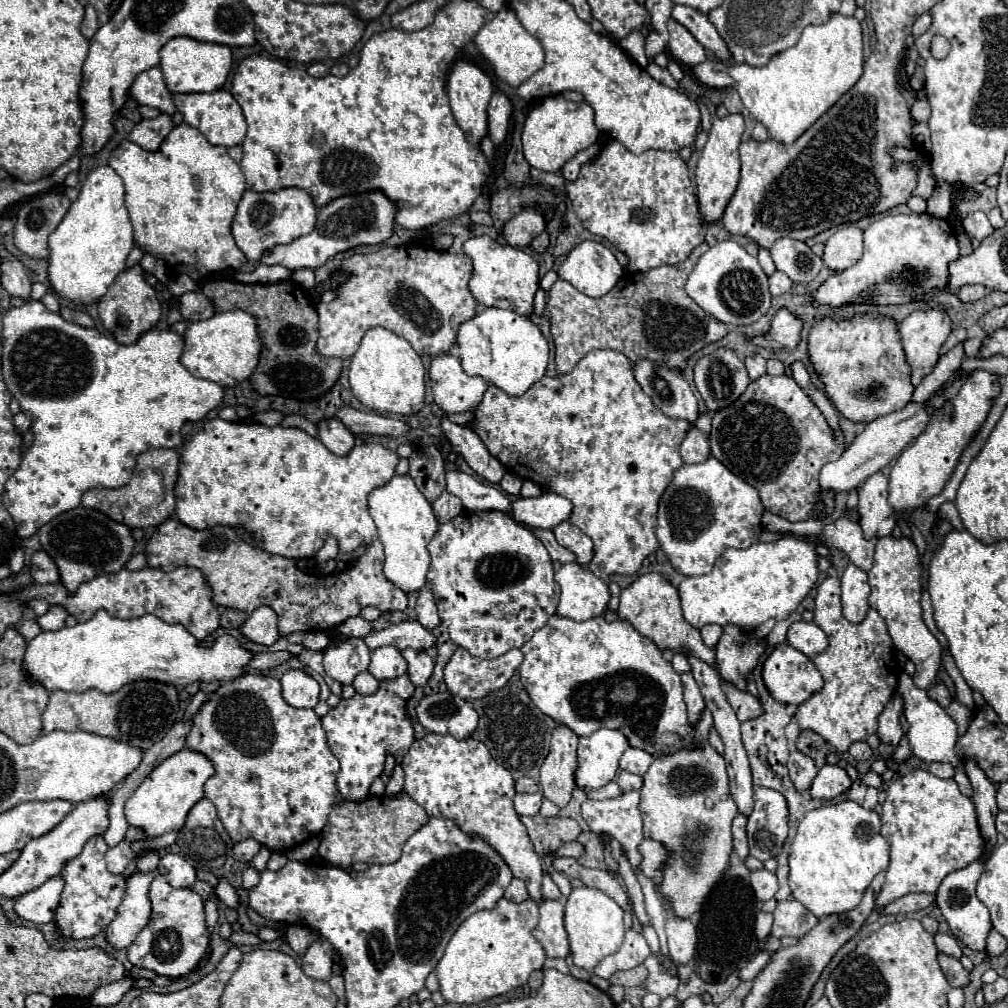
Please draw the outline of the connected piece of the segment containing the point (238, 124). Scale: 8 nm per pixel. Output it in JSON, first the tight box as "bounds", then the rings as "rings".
{"bounds":[173,91,247,147],"rings":[[[213,91],[213,93],[183,93],[183,95],[173,95],[173,101],[177,109],[183,113],[183,121],[195,129],[199,129],[211,145],[221,145],[221,147],[233,147],[241,145],[247,133],[247,123],[241,113],[239,103],[235,97],[225,91]]]}

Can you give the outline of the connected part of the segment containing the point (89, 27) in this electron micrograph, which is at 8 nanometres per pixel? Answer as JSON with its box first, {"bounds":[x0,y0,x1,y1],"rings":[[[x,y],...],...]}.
{"bounds":[81,5,99,39],"rings":[[[85,5],[85,19],[83,19],[83,25],[81,25],[81,33],[91,39],[99,29],[99,21],[97,21],[97,11],[93,5]]]}

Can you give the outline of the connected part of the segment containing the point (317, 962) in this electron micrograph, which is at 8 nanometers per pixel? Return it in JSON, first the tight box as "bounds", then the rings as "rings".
{"bounds":[301,937,333,981],"rings":[[[319,937],[317,941],[313,941],[309,945],[309,949],[305,951],[305,955],[301,957],[301,969],[305,975],[313,977],[313,979],[321,979],[321,981],[329,981],[333,971],[333,947],[329,945],[329,941],[325,941],[323,937]]]}

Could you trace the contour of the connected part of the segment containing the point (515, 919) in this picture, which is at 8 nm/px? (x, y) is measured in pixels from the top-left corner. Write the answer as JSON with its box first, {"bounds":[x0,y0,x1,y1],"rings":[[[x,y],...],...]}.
{"bounds":[437,899,545,1003],"rings":[[[499,899],[497,907],[477,911],[461,923],[451,937],[445,955],[437,963],[437,977],[441,995],[449,1003],[479,1003],[483,999],[503,995],[523,983],[535,969],[543,967],[545,951],[533,937],[539,921],[539,909],[533,899],[513,903]]]}

